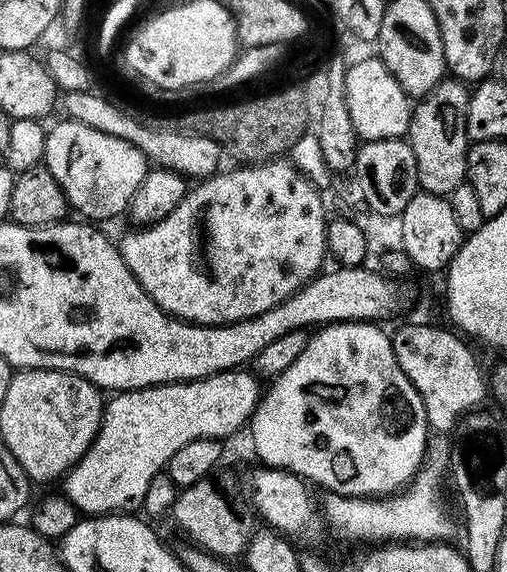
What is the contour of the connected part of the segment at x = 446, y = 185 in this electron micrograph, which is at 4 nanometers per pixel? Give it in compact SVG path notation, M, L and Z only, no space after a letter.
M442 80L428 94L418 99L411 112L411 123L405 135L417 156L417 180L425 194L451 195L467 181L467 148L465 116L469 112L471 90L468 83Z

